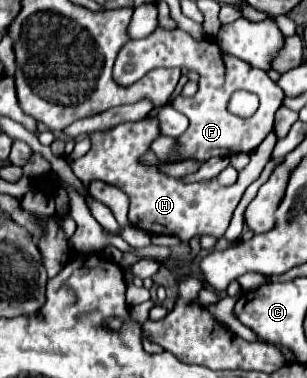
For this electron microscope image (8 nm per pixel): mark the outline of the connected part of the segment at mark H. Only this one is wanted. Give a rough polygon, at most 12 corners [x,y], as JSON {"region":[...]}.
{"region":[[157,118],[93,132],[73,162],[89,196],[103,180],[131,198],[147,234],[223,238],[245,190],[185,182],[141,162]]}

